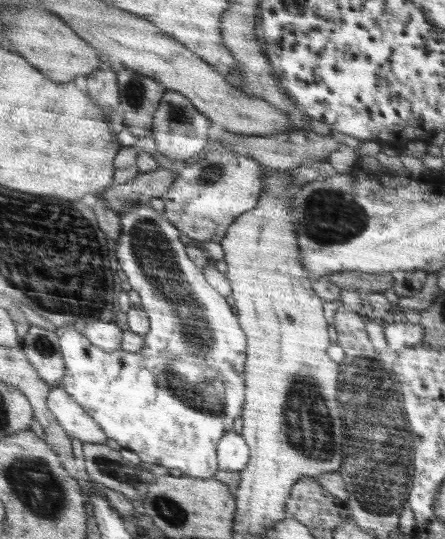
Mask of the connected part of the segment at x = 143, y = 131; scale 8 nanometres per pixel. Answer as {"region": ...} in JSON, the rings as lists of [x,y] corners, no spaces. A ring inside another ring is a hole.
{"region":[[[118,66],[119,107],[122,109],[124,125],[134,136],[152,136],[152,121],[158,103],[168,90],[159,80],[138,71]]]}

